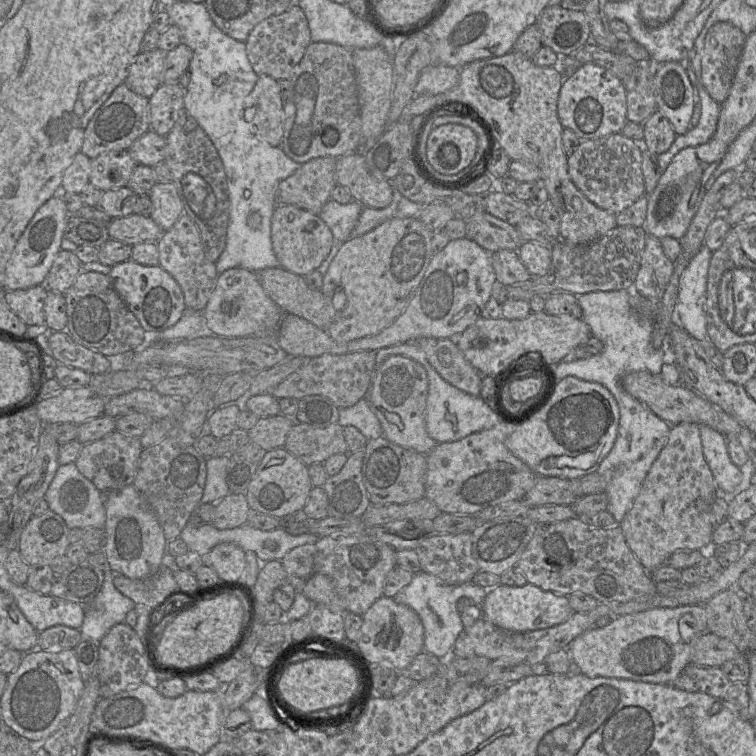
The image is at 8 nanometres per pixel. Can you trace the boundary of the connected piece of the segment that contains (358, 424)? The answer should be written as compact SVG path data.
M366 397L352 406L340 408L338 423L356 427L369 441L383 435L381 423Z

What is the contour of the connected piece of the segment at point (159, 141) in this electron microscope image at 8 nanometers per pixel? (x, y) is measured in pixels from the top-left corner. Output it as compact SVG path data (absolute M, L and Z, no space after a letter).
M148 131L137 138L127 150L138 165L153 167L164 162L166 149L165 136Z

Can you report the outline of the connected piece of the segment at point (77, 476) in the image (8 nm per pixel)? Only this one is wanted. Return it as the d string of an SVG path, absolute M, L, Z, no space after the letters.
M75 463L60 465L44 496L51 511L60 515L70 529L95 527L104 528L106 510L102 492L80 473Z

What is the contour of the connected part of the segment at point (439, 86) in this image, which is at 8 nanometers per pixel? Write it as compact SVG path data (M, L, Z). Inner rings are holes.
M440 63L427 66L418 76L416 95L435 95L454 88L460 80L460 69Z

